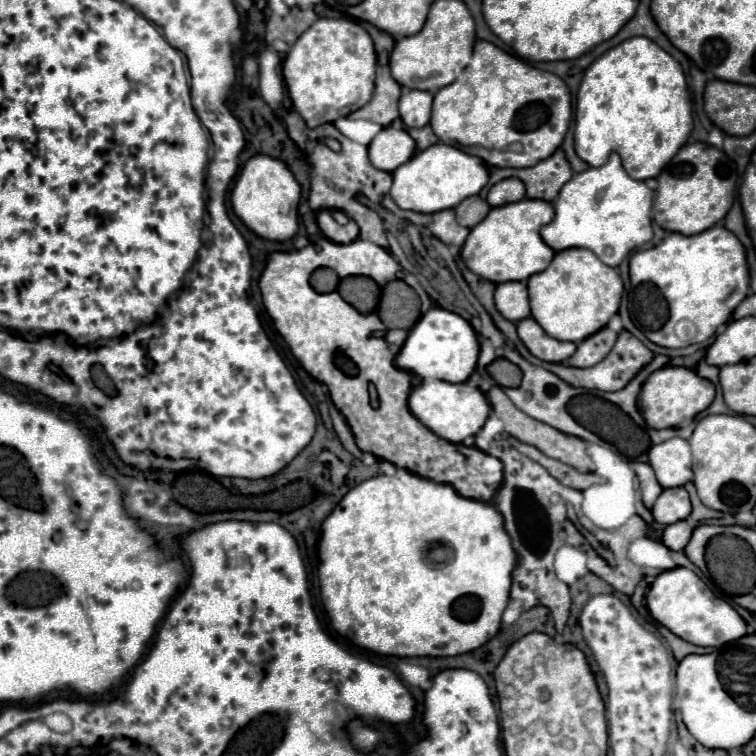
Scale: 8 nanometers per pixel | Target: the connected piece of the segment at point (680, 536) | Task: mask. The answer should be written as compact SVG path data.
M676 521L664 529L662 543L672 551L682 551L688 545L688 539L692 535L692 527L688 521Z

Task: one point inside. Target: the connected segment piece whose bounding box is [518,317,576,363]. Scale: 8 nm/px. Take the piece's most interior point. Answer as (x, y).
(547, 348)

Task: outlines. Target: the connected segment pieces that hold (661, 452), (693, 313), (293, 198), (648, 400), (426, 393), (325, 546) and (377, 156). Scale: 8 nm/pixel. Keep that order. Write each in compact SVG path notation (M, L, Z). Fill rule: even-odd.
M674 437L660 445L652 445L648 451L648 461L664 489L682 487L692 481L692 455L686 439Z
M714 225L690 237L670 233L660 245L636 251L630 256L630 280L634 287L634 325L652 343L672 349L702 343L712 337L748 295L744 247L736 241L736 235L722 225ZM660 291L664 291L664 295Z
M254 155L240 171L236 185L230 195L234 213L250 227L256 235L270 241L288 241L298 233L298 203L300 203L300 185L294 179L292 171L284 161Z
M666 365L654 371L642 385L642 415L652 429L678 427L684 419L692 419L714 401L714 385L698 377L692 369Z
M424 381L422 385L414 387L408 399L410 411L438 437L450 443L462 443L466 437L476 435L490 415L490 403L486 395L478 387L470 387L468 383L448 383L448 381Z
M398 469L392 477L390 475L378 475L372 479L362 481L354 489L350 489L342 501L334 507L334 511L328 515L328 519L322 523L322 537L320 537L320 591L322 601L328 611L332 627L342 635L354 641L358 647L364 647L374 653L382 655L396 655L396 657L452 657L462 655L468 651L474 651L482 647L490 637L494 637L500 629L502 611L506 609L506 603L510 599L512 585L512 567L516 567L516 551L512 551L512 541L508 539L508 531L504 531L504 517L492 503L464 499L458 495L450 485L434 483L430 479L418 477L410 471ZM434 545L448 547L448 561L444 563L432 563L428 559L428 553Z
M384 127L368 145L368 153L376 169L394 171L416 153L416 143L404 129Z

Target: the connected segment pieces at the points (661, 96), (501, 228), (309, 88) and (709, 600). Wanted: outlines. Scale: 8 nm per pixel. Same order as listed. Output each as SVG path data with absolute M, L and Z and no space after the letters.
M632 37L600 55L584 73L576 97L576 153L590 167L600 167L616 151L632 179L658 177L668 159L686 143L692 131L690 95L680 63L648 37Z
M522 199L516 203L492 207L484 221L472 227L470 235L462 247L462 259L470 271L492 281L526 281L530 275L540 273L548 267L554 257L554 251L542 241L540 227L554 219L552 203L544 203L542 199Z
M348 17L318 19L292 45L282 75L294 109L308 127L334 123L340 115L348 115L372 99L376 77L374 43L358 21Z
M676 567L660 573L646 593L650 615L668 627L674 635L700 647L722 647L746 635L746 623L736 609L723 598L716 596L710 587L694 571Z

